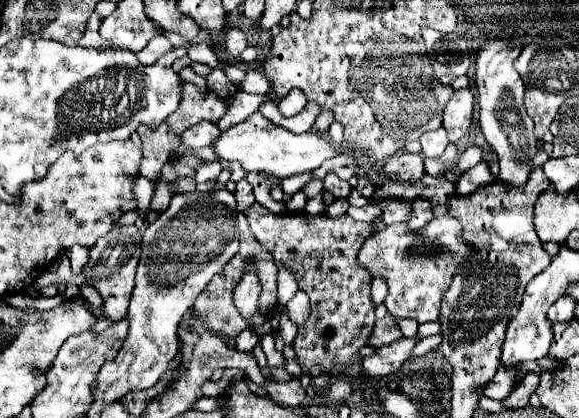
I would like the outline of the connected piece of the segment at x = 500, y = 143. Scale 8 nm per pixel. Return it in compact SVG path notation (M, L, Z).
M487 41L477 53L477 71L475 83L479 91L479 113L481 113L481 131L493 151L499 155L499 181L505 187L523 187L529 181L533 169L533 157L537 153L537 139L533 135L533 121L523 105L523 81L513 67L515 59L521 53L517 41Z

